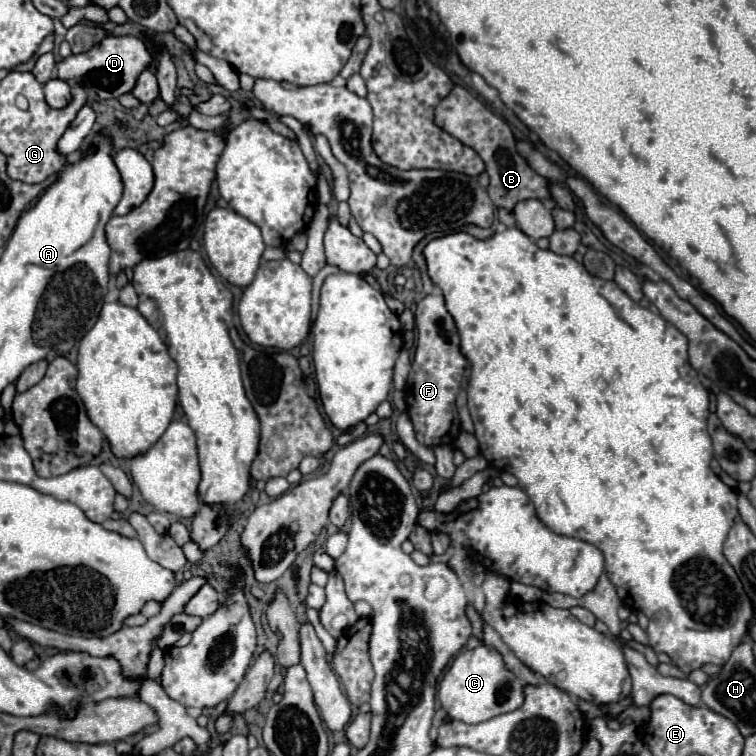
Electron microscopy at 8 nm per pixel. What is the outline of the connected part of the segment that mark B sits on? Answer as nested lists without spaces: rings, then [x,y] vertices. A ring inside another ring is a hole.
[[[455,86],[447,98],[443,98],[437,108],[435,108],[435,124],[439,128],[443,128],[445,132],[449,132],[451,136],[459,138],[465,146],[471,146],[485,162],[487,166],[487,174],[491,178],[489,182],[489,196],[493,200],[493,204],[497,208],[507,208],[513,210],[513,206],[519,200],[527,200],[527,198],[537,198],[537,200],[545,200],[551,196],[549,186],[551,180],[539,176],[529,164],[527,160],[517,152],[517,142],[515,136],[509,128],[509,124],[499,118],[497,114],[493,114],[491,110],[487,110],[469,90],[465,90],[463,86]]]

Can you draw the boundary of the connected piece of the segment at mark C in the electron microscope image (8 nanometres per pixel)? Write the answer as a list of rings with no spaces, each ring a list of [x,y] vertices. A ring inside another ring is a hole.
[[[481,644],[455,656],[451,668],[439,682],[439,702],[451,718],[465,724],[479,724],[493,716],[519,708],[519,704],[523,704],[523,688],[525,684],[513,672],[509,672],[503,656],[495,648]]]

